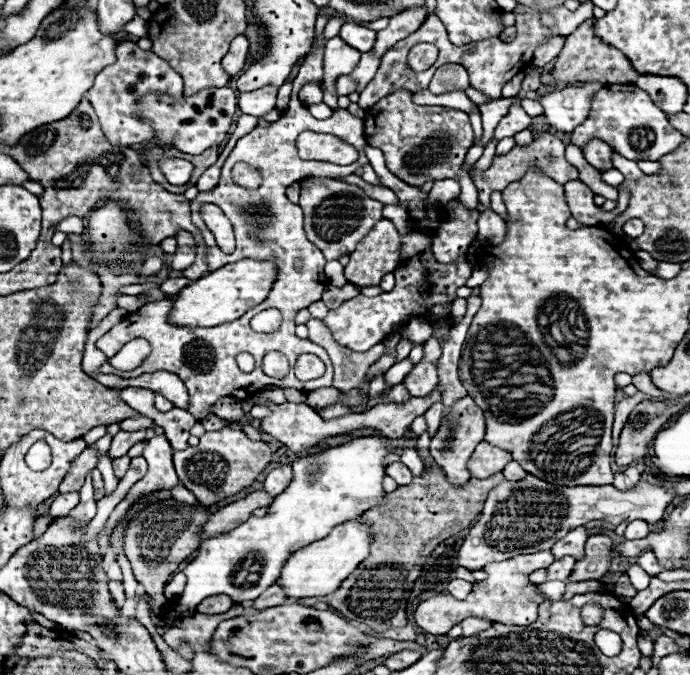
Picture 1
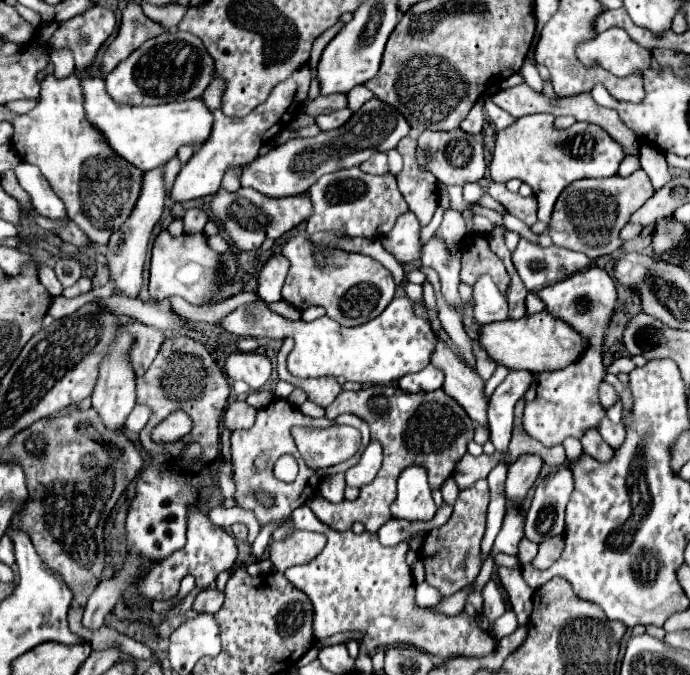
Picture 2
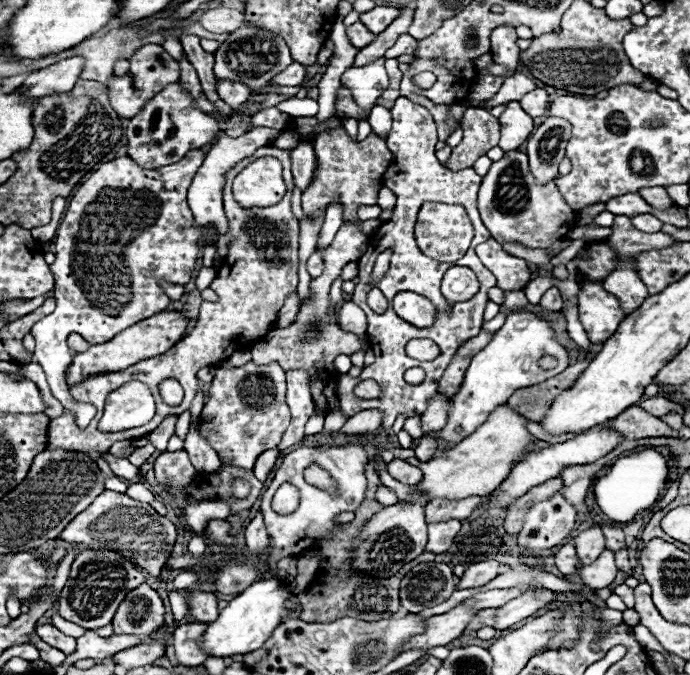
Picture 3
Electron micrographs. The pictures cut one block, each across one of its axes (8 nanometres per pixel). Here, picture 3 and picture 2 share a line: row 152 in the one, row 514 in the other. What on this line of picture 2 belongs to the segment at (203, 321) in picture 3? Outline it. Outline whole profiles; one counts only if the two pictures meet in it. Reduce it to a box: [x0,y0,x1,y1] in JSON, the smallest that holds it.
[230,400,371,528]

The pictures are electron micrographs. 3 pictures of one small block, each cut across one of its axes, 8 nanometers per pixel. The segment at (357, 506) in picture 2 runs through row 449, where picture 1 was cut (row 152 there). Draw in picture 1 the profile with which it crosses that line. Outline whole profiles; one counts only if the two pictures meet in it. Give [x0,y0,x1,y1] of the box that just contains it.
[366,90,478,208]

